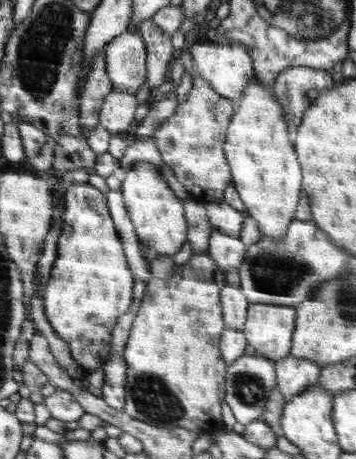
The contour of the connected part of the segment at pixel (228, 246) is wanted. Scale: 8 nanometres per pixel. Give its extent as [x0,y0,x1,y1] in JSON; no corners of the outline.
[208,231,248,271]

